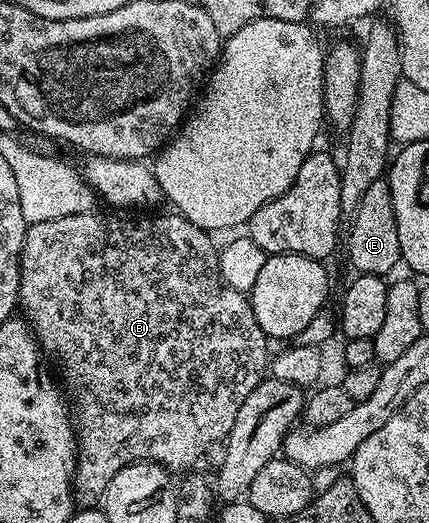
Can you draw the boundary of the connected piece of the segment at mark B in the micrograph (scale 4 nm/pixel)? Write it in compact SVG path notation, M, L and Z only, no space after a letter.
M92 211L85 214L63 215L62 218L47 219L43 222L30 224L25 230L25 242L23 243L23 251L21 252L21 278L19 279L19 291L17 292L20 312L23 314L24 320L29 322L29 328L33 330L33 335L37 338L40 352L45 355L50 353L61 364L61 373L65 376L65 381L69 384L70 391L73 392L74 402L72 401L72 404L75 406L75 436L77 438L77 469L73 473L73 495L76 504L81 507L96 506L101 500L107 483L111 483L111 479L115 479L115 475L119 475L119 471L123 471L123 467L127 467L131 463L154 461L156 465L161 465L174 475L181 475L186 471L192 470L196 466L193 464L196 463L197 456L208 445L213 445L216 441L218 443L224 442L228 438L231 427L235 427L235 418L239 416L239 407L243 407L243 399L247 399L247 395L251 395L251 391L255 391L257 384L263 380L263 374L266 372L271 360L271 352L269 353L270 338L266 337L265 332L257 326L255 311L253 310L250 298L246 294L235 290L224 281L223 275L220 273L218 246L213 246L213 241L209 238L212 236L206 230L195 227L195 223L191 223L186 217L180 215L172 215L173 217L137 217L132 221L129 215L108 217L107 214L99 212Z

